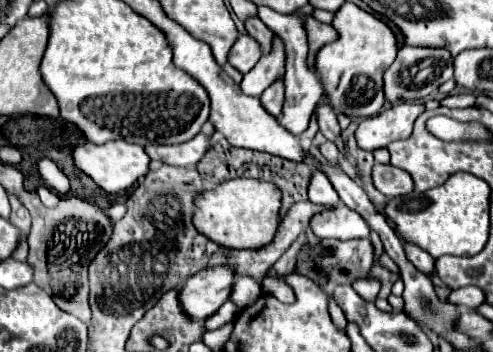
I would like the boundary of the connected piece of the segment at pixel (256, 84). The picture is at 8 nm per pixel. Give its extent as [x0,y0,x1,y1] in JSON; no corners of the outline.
[240,35,286,97]

